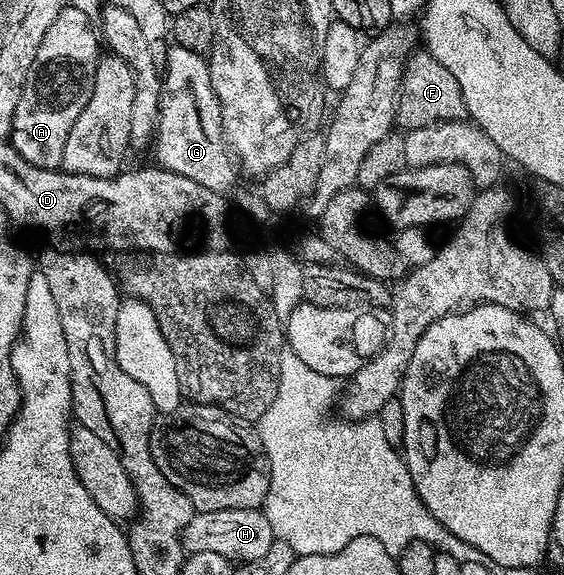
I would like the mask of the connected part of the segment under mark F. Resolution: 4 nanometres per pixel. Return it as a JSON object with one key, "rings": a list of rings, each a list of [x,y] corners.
{"rings":[[[411,53],[404,63],[400,89],[396,99],[396,122],[403,131],[409,132],[433,122],[457,122],[467,117],[466,105],[458,87],[456,76],[440,64],[431,54]]]}

